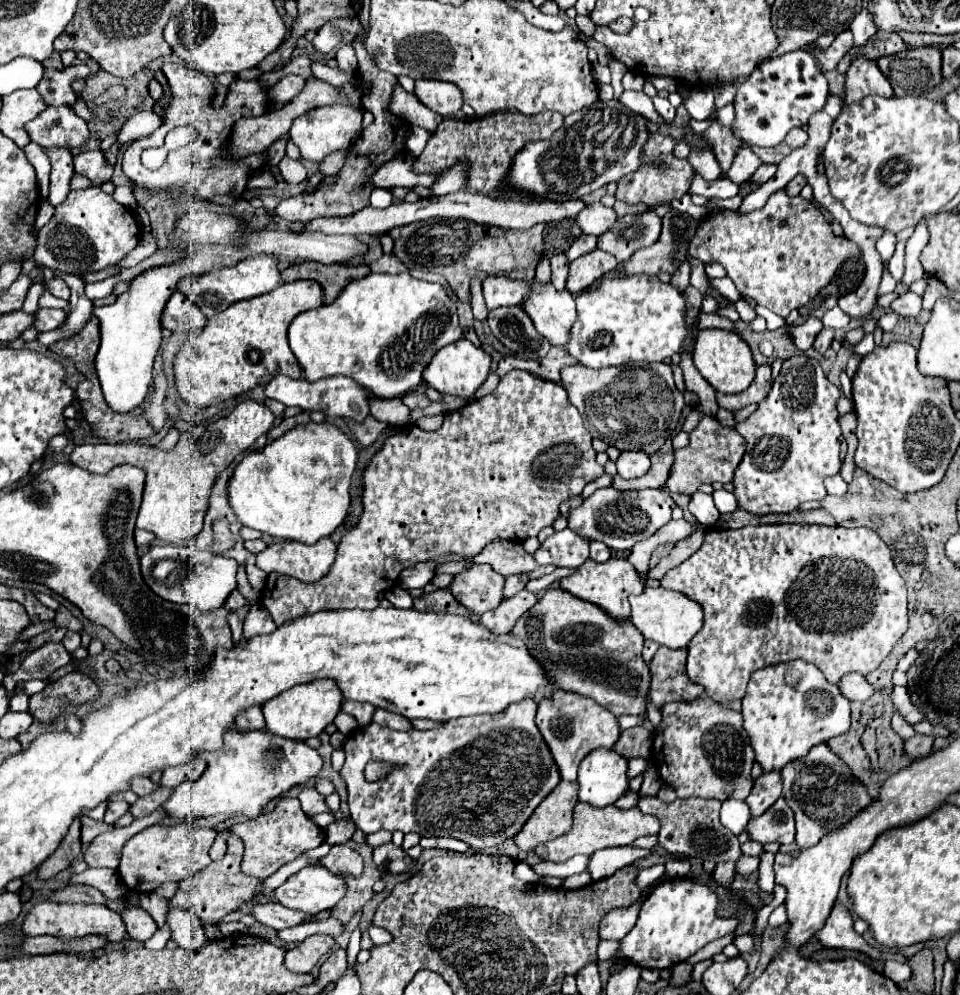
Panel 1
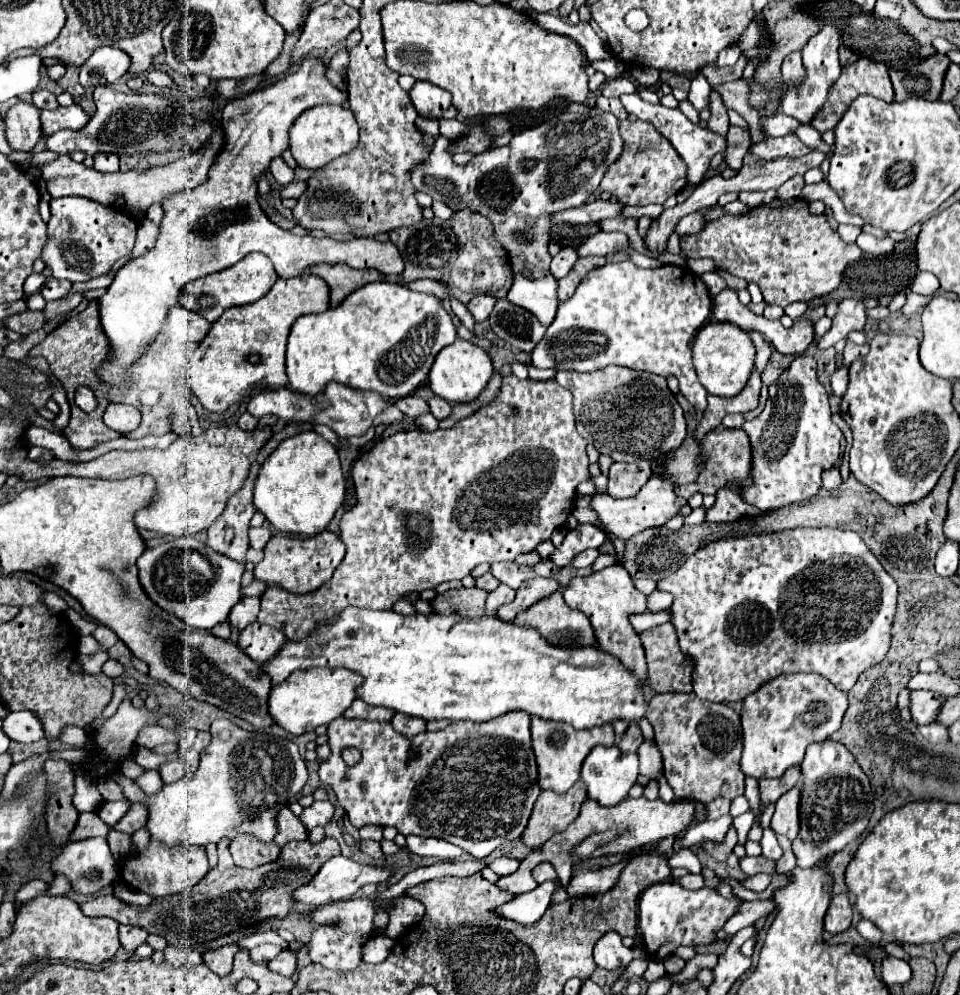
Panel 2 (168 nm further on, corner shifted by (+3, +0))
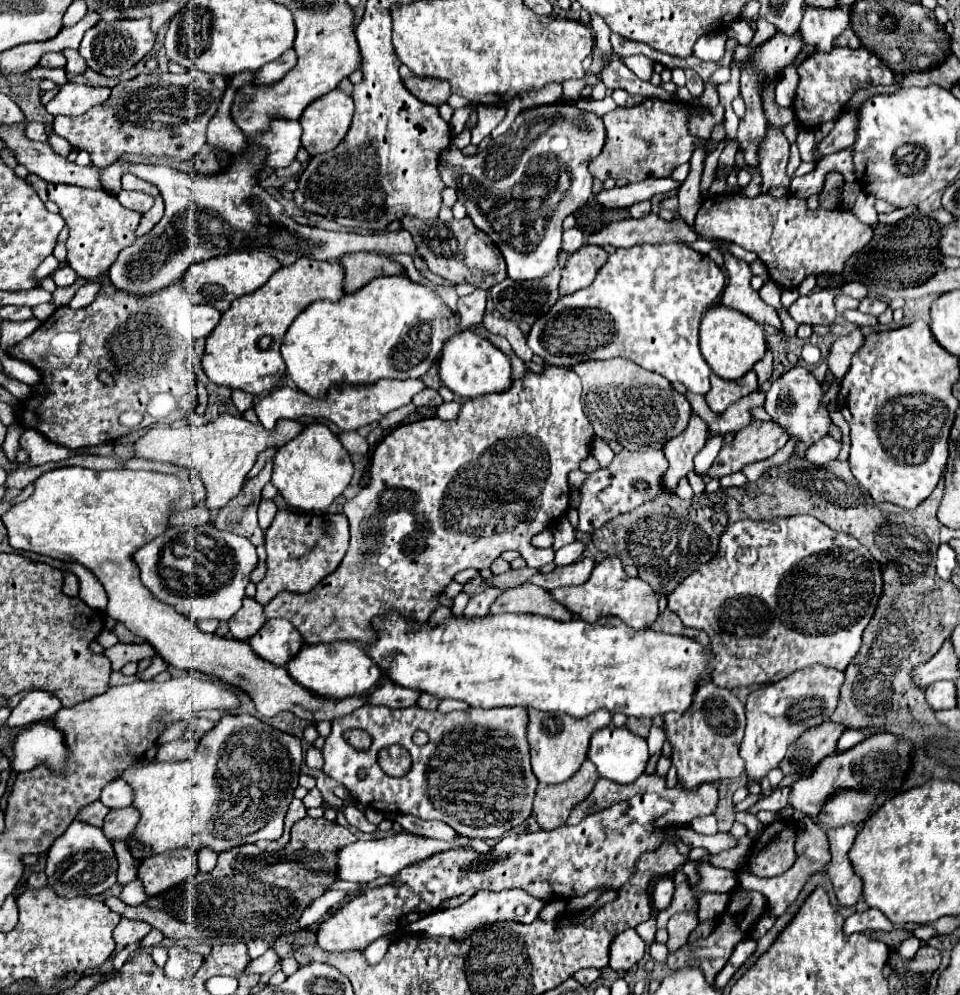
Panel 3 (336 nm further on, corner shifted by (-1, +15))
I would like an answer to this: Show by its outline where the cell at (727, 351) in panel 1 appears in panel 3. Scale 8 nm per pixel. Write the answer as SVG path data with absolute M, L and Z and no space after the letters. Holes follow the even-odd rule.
M714 305L712 309L708 309L700 323L700 351L716 375L720 375L722 379L740 379L754 367L756 361L762 359L766 351L764 329L736 309Z

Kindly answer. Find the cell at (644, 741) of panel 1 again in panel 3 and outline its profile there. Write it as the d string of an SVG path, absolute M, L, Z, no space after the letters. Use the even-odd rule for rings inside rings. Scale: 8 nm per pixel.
M628 717L626 727L628 727L632 733L636 733L636 735L646 737L646 735L648 735L648 729L650 729L650 719L648 719L648 717Z

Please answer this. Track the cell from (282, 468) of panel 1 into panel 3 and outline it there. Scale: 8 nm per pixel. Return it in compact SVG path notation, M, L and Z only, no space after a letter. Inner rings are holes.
M310 423L300 435L282 445L274 457L272 485L282 493L284 501L302 513L326 511L330 503L342 495L352 479L354 467L348 451L324 423Z

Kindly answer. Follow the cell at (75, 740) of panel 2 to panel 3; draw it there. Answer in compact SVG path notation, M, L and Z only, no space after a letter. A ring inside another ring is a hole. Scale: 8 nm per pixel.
M32 691L16 705L4 726L23 728L42 721L52 723L60 709L62 703L54 695L46 691Z

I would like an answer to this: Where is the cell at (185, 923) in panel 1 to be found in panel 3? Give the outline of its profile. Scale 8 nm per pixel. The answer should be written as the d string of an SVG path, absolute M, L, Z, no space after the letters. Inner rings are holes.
M184 945L168 947L168 961L164 967L168 977L174 977L174 979L192 977L200 965L202 965L202 957L194 951L190 951L188 947L184 947Z

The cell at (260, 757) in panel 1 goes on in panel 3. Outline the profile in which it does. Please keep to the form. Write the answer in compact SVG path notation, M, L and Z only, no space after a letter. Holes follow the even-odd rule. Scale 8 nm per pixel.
M228 713L216 727L200 739L200 745L186 761L158 763L140 761L136 767L124 773L124 779L134 789L134 807L142 817L134 829L134 839L152 847L154 853L170 849L190 847L200 851L202 845L222 853L236 845L256 843L260 839L278 839L284 827L284 815L292 801L292 793L298 787L298 775L302 765L302 743L298 737L274 729L252 715Z

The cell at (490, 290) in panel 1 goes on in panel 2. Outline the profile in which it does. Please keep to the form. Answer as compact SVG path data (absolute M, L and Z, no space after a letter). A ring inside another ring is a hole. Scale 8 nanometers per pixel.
M478 294L468 302L468 312L472 314L474 322L484 322L490 316L494 304L496 304L494 296L480 296Z

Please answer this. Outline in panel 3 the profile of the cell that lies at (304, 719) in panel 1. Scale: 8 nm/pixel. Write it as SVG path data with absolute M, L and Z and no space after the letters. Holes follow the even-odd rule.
M334 641L334 643L318 643L318 645L304 645L300 653L286 665L288 675L310 693L330 699L330 701L344 701L350 697L362 697L368 693L378 679L382 677L380 669L366 657L366 651L358 643L348 641Z

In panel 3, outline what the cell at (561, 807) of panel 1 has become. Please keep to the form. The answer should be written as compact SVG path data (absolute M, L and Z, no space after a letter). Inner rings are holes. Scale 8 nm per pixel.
M586 759L578 773L560 785L544 785L536 791L533 812L540 829L550 831L566 823L574 805L584 801L598 781L596 767Z

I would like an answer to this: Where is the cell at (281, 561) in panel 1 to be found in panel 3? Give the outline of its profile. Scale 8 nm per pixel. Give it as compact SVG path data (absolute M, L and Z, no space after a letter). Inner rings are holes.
M278 511L272 525L266 529L266 577L258 583L256 601L268 603L280 591L308 593L326 575L330 575L348 551L348 519L336 515L306 515L294 511Z

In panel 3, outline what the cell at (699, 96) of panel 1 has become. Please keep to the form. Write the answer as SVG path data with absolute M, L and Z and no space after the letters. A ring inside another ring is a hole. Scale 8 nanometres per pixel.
M724 31L708 33L706 37L700 37L694 45L694 55L698 59L722 59L726 51L726 39L728 35Z

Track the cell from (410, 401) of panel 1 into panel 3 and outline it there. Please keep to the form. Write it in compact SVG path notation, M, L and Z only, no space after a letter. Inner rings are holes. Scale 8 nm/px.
M426 387L424 391L420 391L420 393L412 399L412 403L414 403L416 407L422 407L422 405L432 405L432 407L438 407L438 405L442 403L442 397L438 395L438 391L434 391L434 389Z

